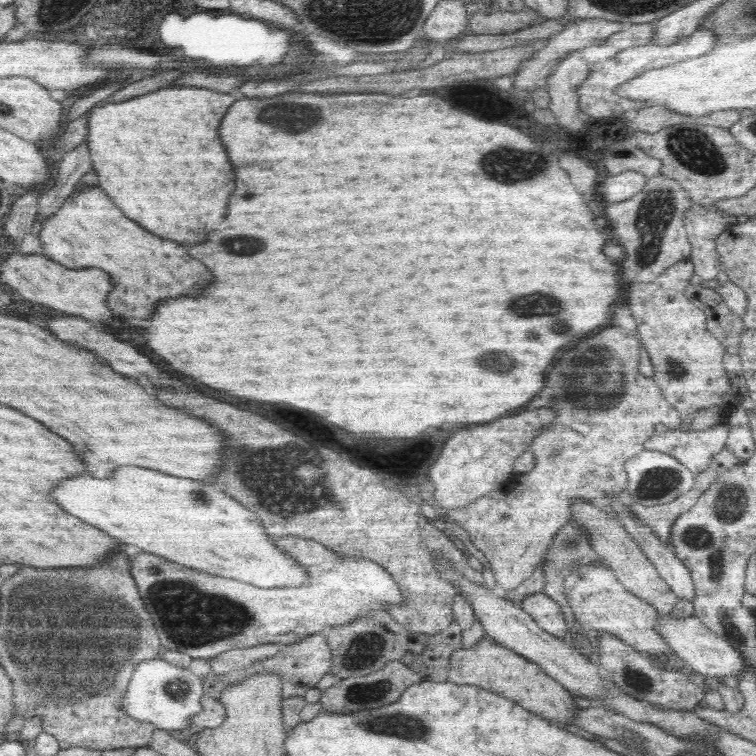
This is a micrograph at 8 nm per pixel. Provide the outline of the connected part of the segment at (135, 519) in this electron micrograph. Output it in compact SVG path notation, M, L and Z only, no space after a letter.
M136 466L119 468L106 478L66 478L54 486L50 496L60 508L94 524L112 538L190 569L258 588L300 586L308 578L302 566L296 566L290 556L276 550L256 514L250 514L216 485Z

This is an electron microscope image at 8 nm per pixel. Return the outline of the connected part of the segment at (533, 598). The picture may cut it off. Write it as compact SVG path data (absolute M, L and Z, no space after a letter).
M543 592L530 594L520 603L520 607L536 621L539 628L569 642L570 630L564 622L560 606L552 598L546 597Z

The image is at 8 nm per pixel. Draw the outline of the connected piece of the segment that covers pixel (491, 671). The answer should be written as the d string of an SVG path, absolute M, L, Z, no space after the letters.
M483 639L471 648L462 648L452 653L447 680L457 685L474 685L508 698L553 724L571 723L576 710L580 710L574 703L572 693L546 674L538 663L488 639Z

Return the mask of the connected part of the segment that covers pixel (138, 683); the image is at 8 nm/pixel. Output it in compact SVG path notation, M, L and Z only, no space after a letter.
M160 656L143 660L135 666L133 676L126 687L122 709L138 721L148 721L162 730L180 730L188 727L189 718L200 713L202 709L202 681L189 667L182 668L162 660Z

